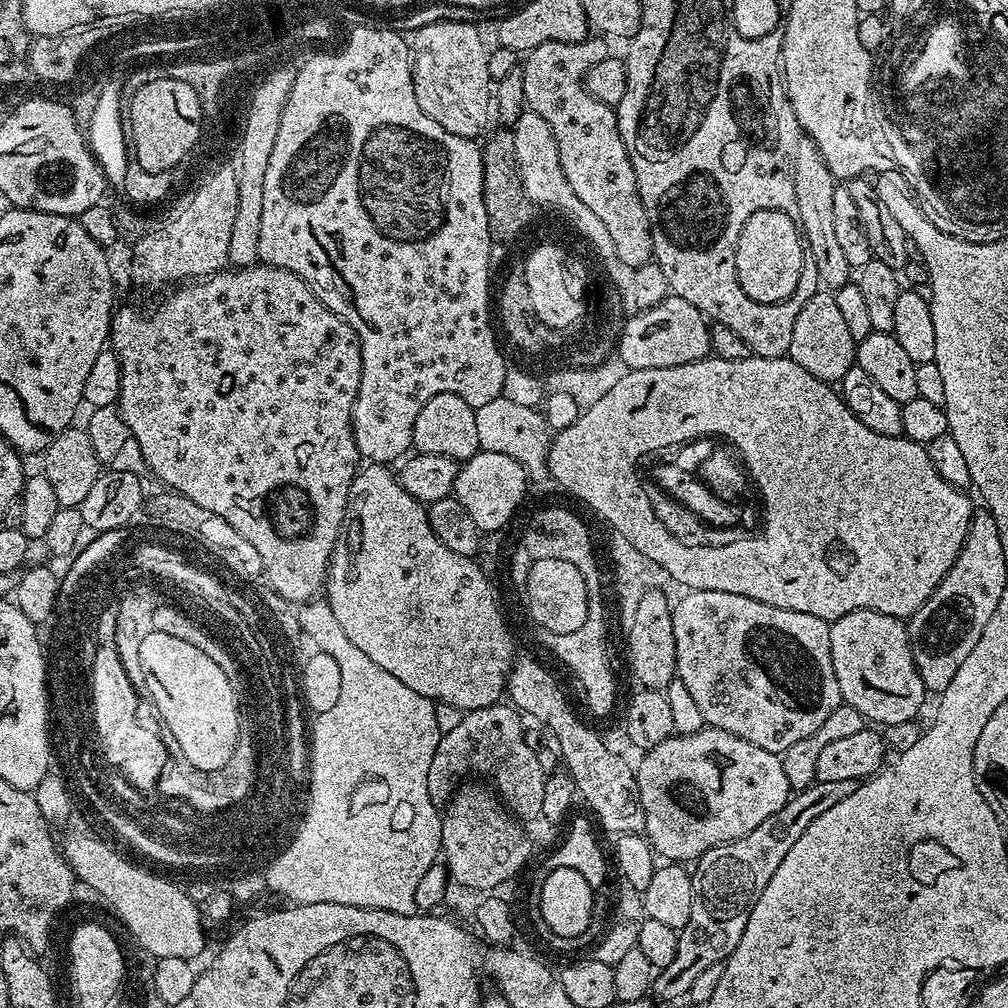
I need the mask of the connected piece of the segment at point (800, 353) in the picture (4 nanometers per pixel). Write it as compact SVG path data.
M831 291L816 292L794 318L794 335L790 337L788 359L798 362L802 370L814 374L814 378L829 382L839 382L856 362L857 341L846 327L842 313L838 311L838 302Z

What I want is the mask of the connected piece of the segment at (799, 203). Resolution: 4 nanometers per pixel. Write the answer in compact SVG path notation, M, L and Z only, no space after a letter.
M801 135L794 154L794 194L796 195L795 219L802 229L803 243L814 266L818 266L820 283L825 289L835 290L853 279L854 269L846 262L834 230L834 190L838 181L826 166L814 141Z

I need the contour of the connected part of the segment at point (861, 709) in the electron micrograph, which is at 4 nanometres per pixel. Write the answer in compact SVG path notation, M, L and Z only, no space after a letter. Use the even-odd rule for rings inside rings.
M859 608L831 621L830 654L841 701L854 706L865 721L883 726L919 717L926 689L914 666L908 626L901 617Z

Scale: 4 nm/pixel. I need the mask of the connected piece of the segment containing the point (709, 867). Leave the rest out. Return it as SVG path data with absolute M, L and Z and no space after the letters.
M817 780L809 788L799 789L789 795L786 806L782 806L778 814L770 814L762 826L754 826L750 834L714 846L698 857L691 869L694 906L690 906L690 922L678 929L678 950L670 966L655 973L651 995L657 1001L687 997L701 973L711 965L723 964L728 959L734 946L738 946L738 938L742 938L742 930L746 930L746 918L750 918L750 910L754 910L758 894L766 890L766 882L774 878L774 870L778 870L790 846L802 838L802 830L806 830L806 826L810 826L818 814L823 814L825 810L830 810L830 806L842 802L842 798L854 794L856 786L857 781L854 780Z

